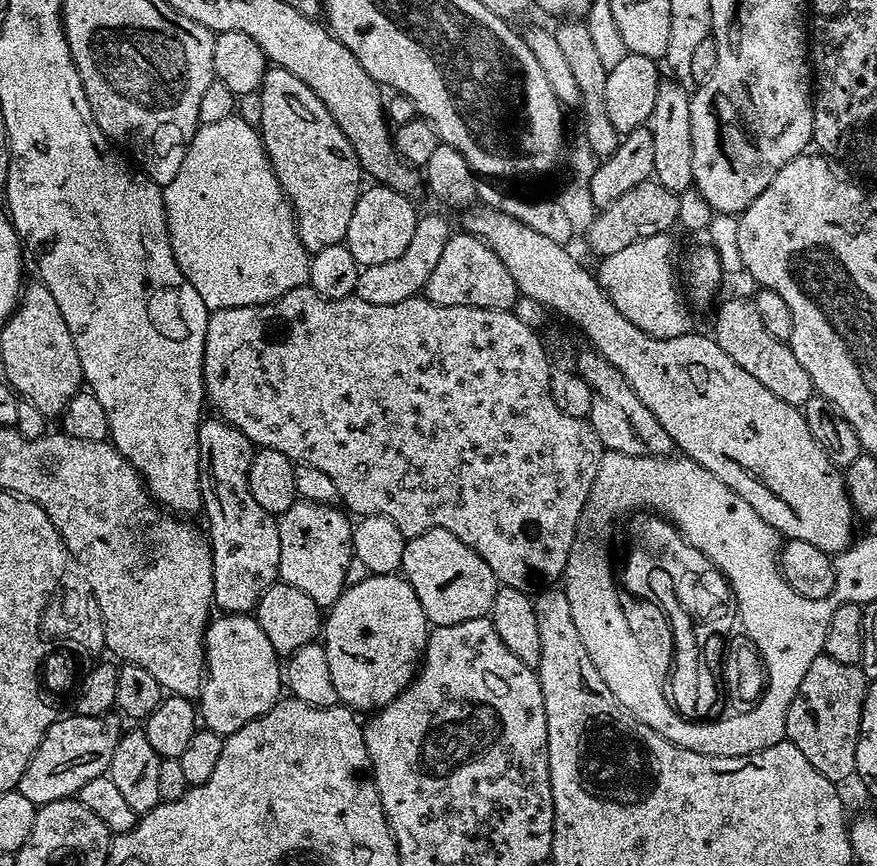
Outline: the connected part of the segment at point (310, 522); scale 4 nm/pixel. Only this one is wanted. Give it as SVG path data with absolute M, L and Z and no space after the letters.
M297 500L281 513L277 519L279 526L279 579L295 589L302 590L314 599L321 608L329 608L340 597L346 587L348 568L353 561L353 525L347 513L335 505Z

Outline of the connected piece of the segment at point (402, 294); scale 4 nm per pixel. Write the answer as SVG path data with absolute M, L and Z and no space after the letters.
M440 214L421 215L417 221L414 235L405 253L393 261L379 263L378 266L365 265L359 274L355 295L374 306L388 306L419 295L430 278L431 271L439 261L446 242L452 235L447 220Z

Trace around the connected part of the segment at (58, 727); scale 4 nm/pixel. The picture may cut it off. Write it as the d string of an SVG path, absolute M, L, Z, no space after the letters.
M116 714L71 715L65 720L57 718L50 730L46 730L20 779L18 790L38 806L75 797L90 778L105 775L114 758L114 746L118 746L122 735L121 717Z

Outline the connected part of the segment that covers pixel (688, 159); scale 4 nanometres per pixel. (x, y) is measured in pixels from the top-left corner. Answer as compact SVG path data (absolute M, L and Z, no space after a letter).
M675 78L661 79L658 86L658 99L654 102L654 110L646 125L654 138L653 177L658 184L679 196L685 195L684 192L693 187L692 143L690 142L690 102L692 98L689 89L686 90L684 87L685 85Z

